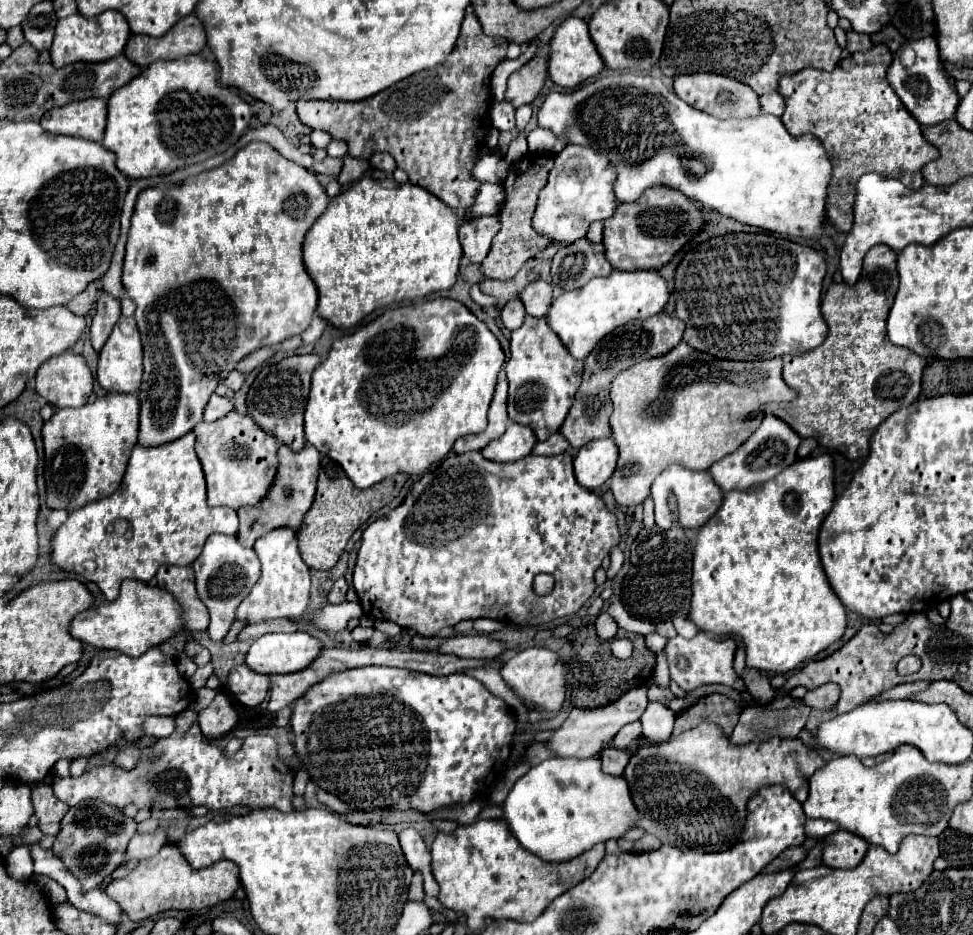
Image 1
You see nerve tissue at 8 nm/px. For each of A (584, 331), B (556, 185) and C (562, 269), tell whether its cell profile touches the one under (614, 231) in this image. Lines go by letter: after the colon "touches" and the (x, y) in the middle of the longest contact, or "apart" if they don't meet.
A: touches (635, 269)
B: touches (613, 213)
C: touches (606, 256)

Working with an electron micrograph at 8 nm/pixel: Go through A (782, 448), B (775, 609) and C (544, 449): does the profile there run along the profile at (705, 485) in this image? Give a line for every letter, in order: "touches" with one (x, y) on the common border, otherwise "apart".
A: touches (715, 483)
B: touches (715, 513)
C: apart

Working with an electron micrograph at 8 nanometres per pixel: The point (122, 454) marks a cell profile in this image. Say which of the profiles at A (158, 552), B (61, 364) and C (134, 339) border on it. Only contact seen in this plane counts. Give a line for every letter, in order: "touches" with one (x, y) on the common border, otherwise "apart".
A: touches (115, 491)
B: touches (71, 407)
C: touches (123, 392)

